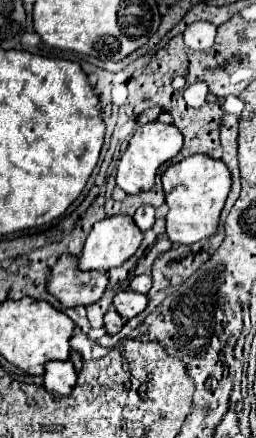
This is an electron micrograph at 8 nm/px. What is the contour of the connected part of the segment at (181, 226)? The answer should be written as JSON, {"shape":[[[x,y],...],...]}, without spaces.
{"shape":[[[205,154],[189,156],[163,174],[167,212],[167,236],[173,244],[193,244],[211,238],[219,228],[219,216],[231,192],[231,170],[221,162]]]}

